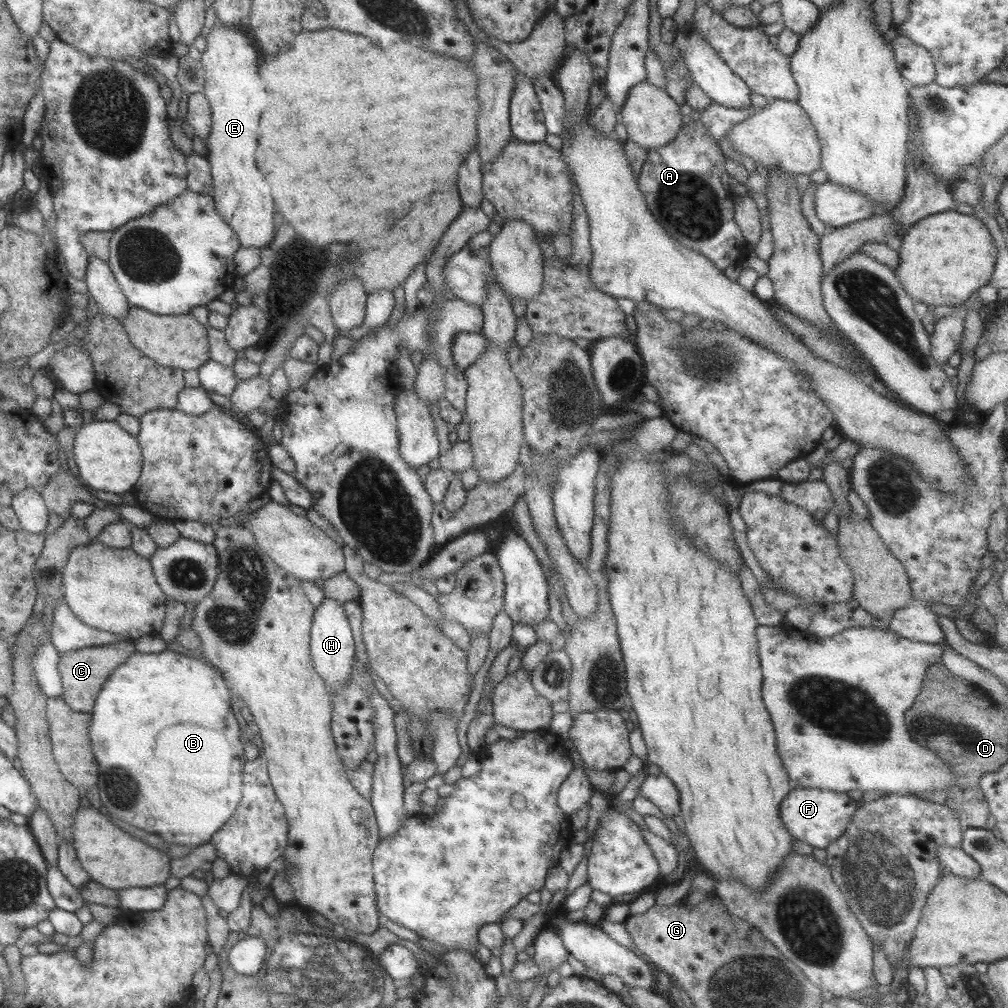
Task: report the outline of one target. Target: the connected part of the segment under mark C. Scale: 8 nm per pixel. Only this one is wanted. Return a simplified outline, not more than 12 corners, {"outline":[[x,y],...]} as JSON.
{"outline":[[123,640],[59,653],[60,698],[91,712],[135,651]]}

